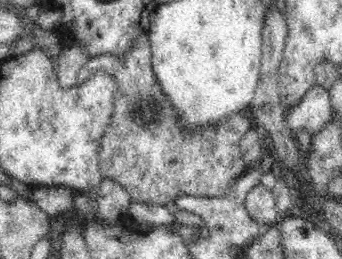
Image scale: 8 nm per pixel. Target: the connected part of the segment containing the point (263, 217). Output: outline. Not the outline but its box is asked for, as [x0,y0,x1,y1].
[245,183,279,224]

